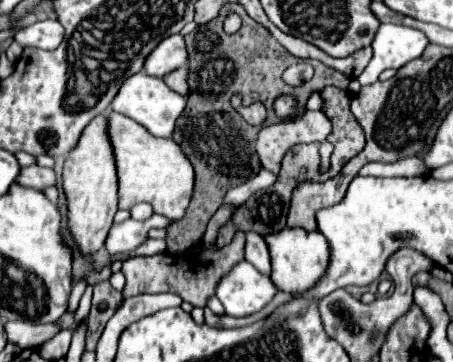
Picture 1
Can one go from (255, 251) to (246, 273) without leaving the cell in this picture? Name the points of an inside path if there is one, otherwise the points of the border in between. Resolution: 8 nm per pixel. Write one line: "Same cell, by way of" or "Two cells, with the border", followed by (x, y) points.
Two cells, with the border (245, 259), (248, 262), (250, 262), (252, 266), (255, 266), (258, 272), (261, 272), (266, 276), (270, 276)

